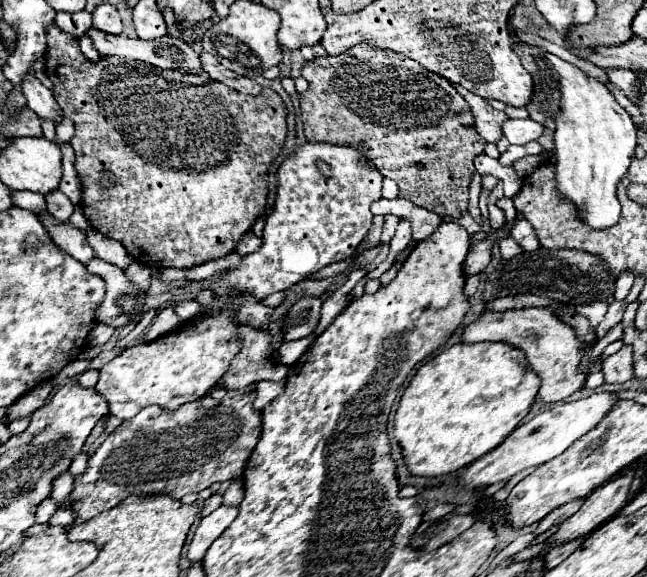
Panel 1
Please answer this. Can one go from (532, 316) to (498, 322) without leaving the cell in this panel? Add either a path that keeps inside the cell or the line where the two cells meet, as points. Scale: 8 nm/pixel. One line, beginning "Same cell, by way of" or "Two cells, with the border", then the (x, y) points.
Same cell, by way of (514, 318)

